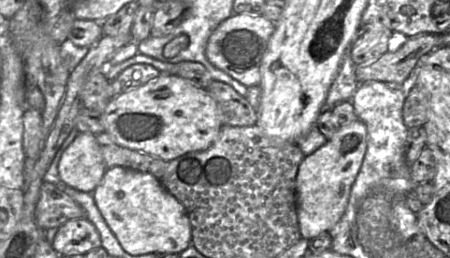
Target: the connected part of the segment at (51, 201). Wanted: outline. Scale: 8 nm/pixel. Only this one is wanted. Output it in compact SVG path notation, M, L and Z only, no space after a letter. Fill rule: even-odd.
M42 183L36 208L36 220L41 229L59 228L67 221L83 216L85 210L79 203L55 184Z

